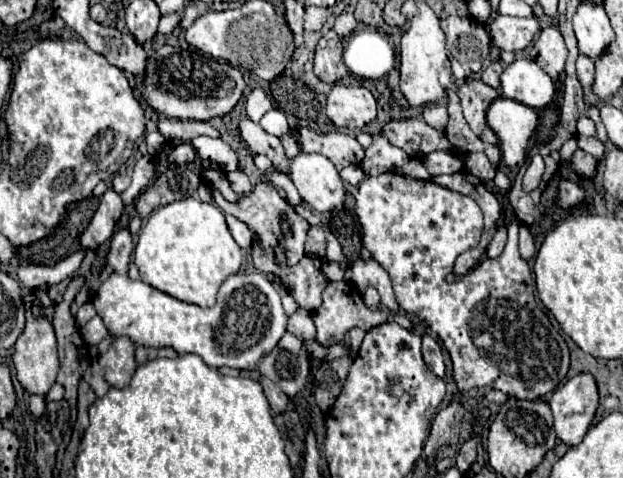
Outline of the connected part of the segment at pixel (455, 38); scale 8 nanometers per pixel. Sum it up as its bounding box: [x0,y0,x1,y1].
[441,18,491,80]

